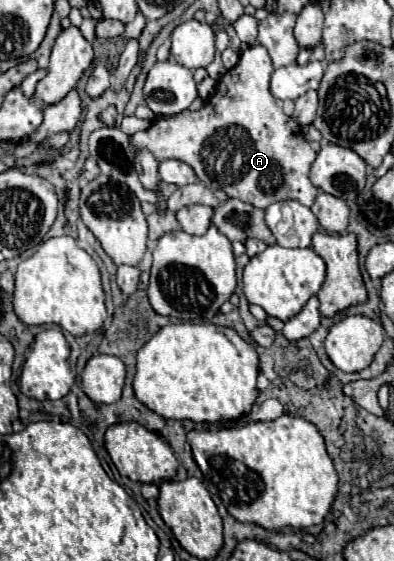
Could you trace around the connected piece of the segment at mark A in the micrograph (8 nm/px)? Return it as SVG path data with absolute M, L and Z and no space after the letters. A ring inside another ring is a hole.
M263 45L247 47L241 53L239 63L217 81L215 95L209 101L205 101L201 109L197 111L189 109L179 115L157 117L149 129L137 131L131 137L133 145L153 151L153 155L159 161L163 159L185 161L187 165L193 167L197 179L203 185L211 189L221 189L229 197L237 197L255 207L265 209L275 201L287 201L287 199L293 199L305 207L311 207L317 195L317 187L309 181L309 169L317 153L305 141L297 121L283 113L283 103L271 95L269 91L271 73L273 73L273 65L267 49Z

